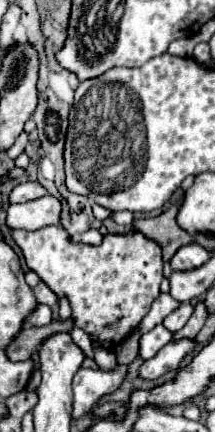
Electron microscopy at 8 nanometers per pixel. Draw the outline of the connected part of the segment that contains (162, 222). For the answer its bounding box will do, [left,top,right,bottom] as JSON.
[132,203,192,263]

